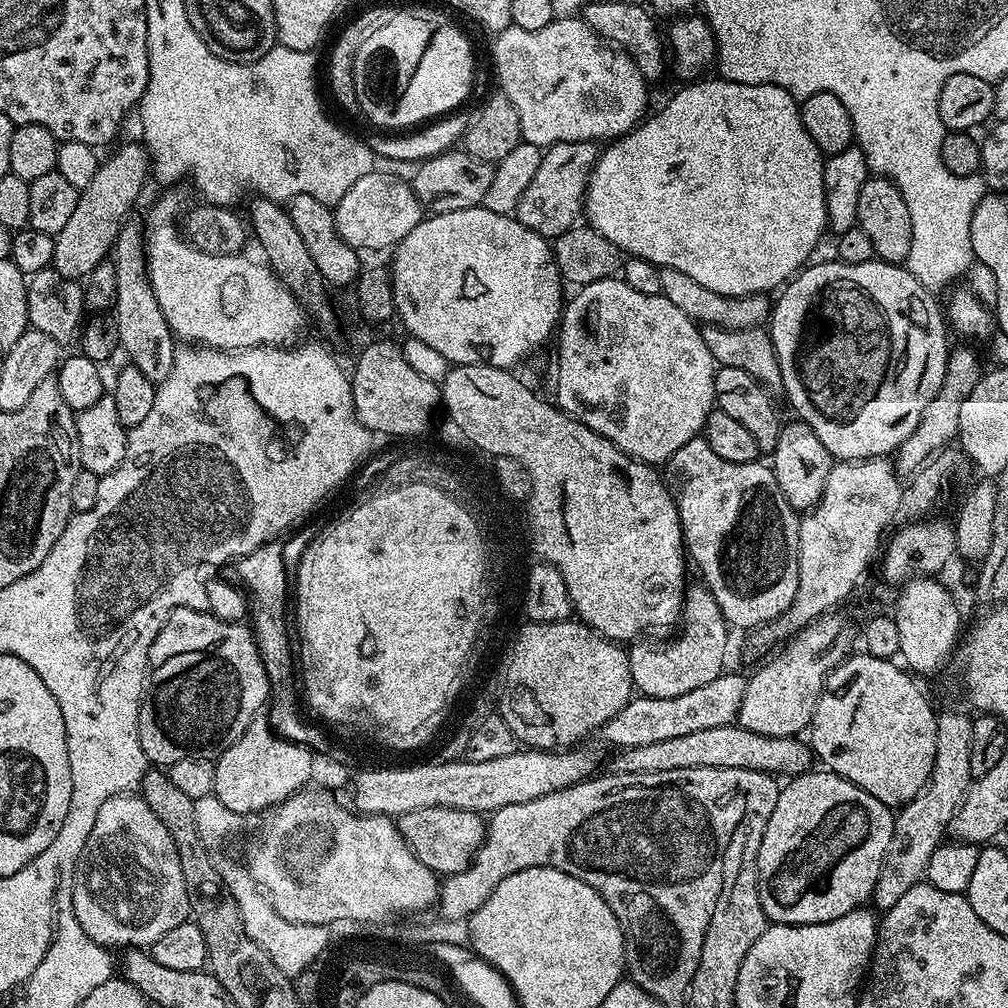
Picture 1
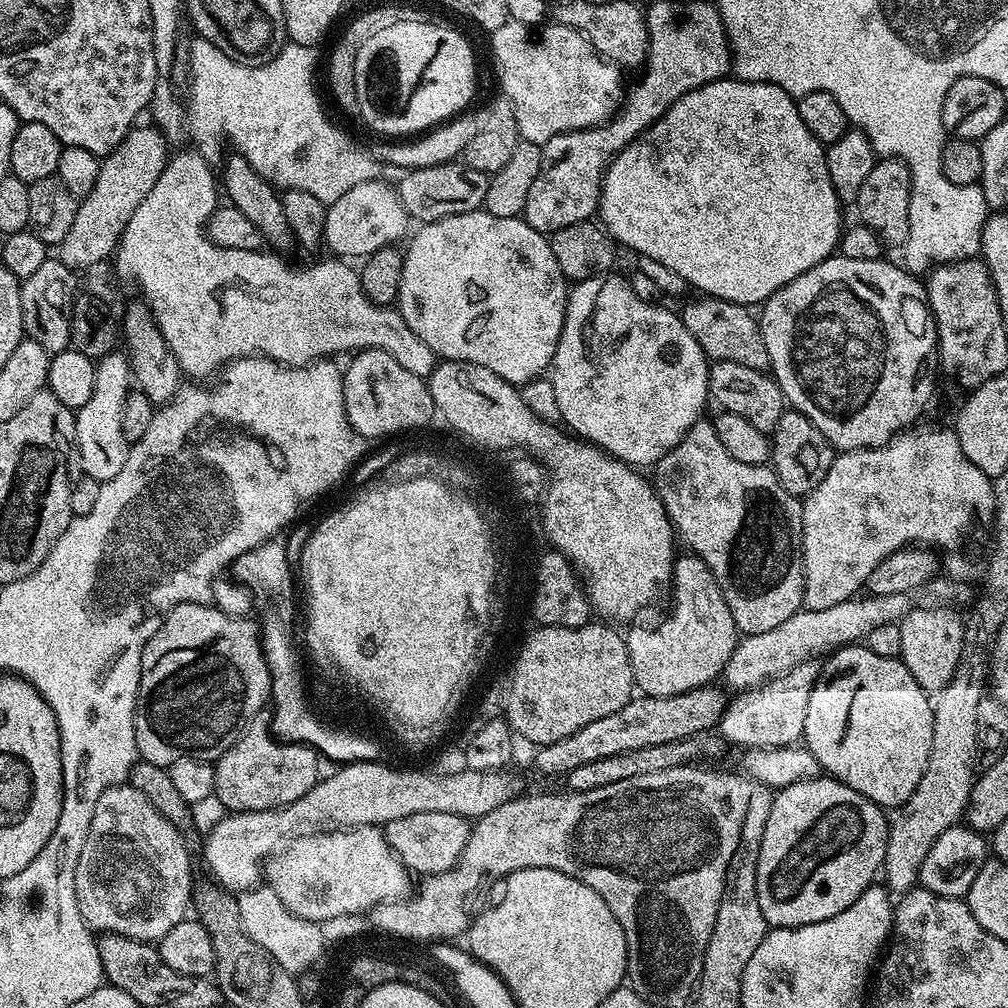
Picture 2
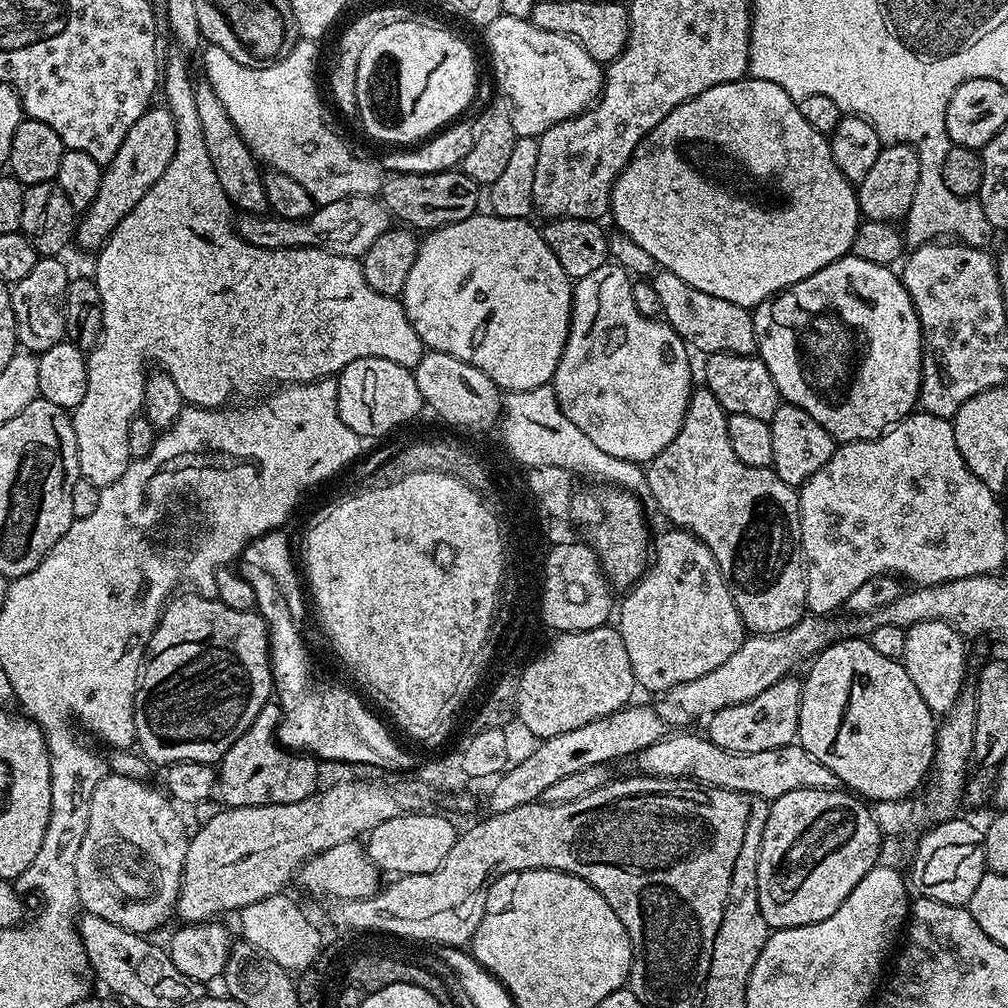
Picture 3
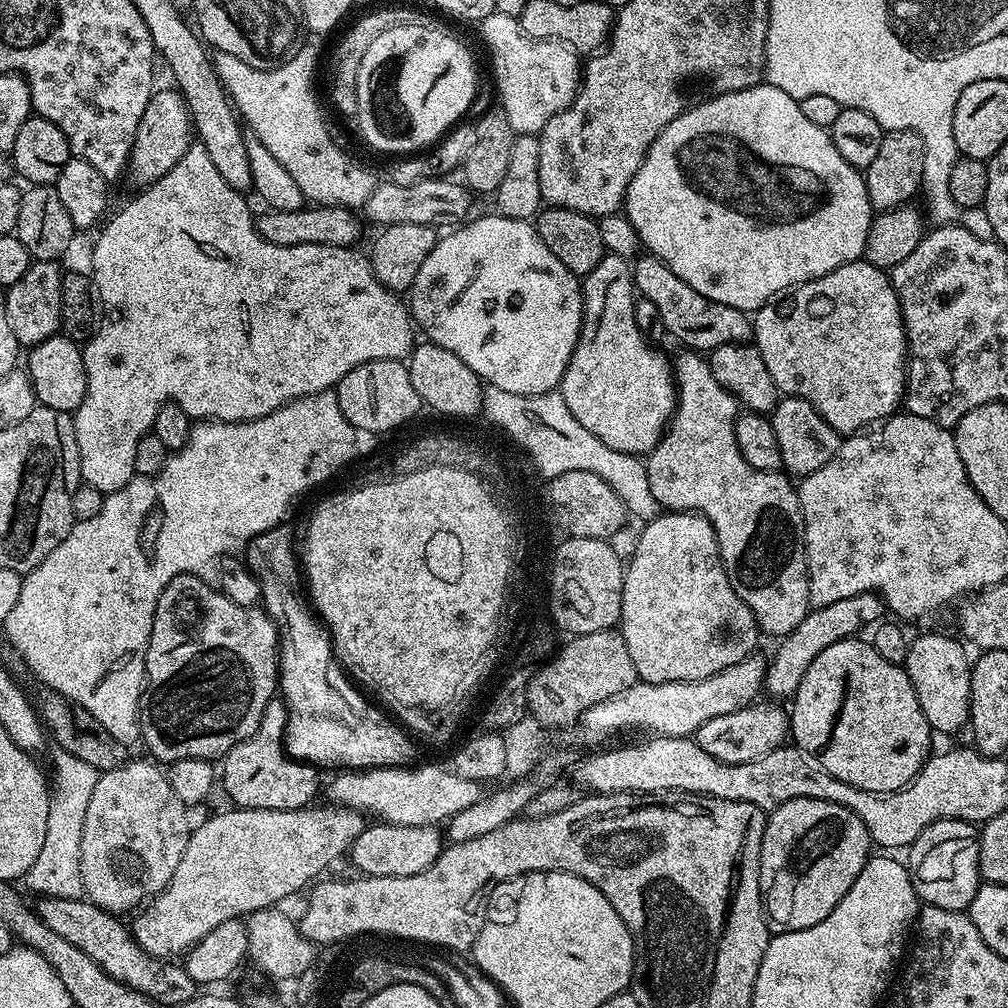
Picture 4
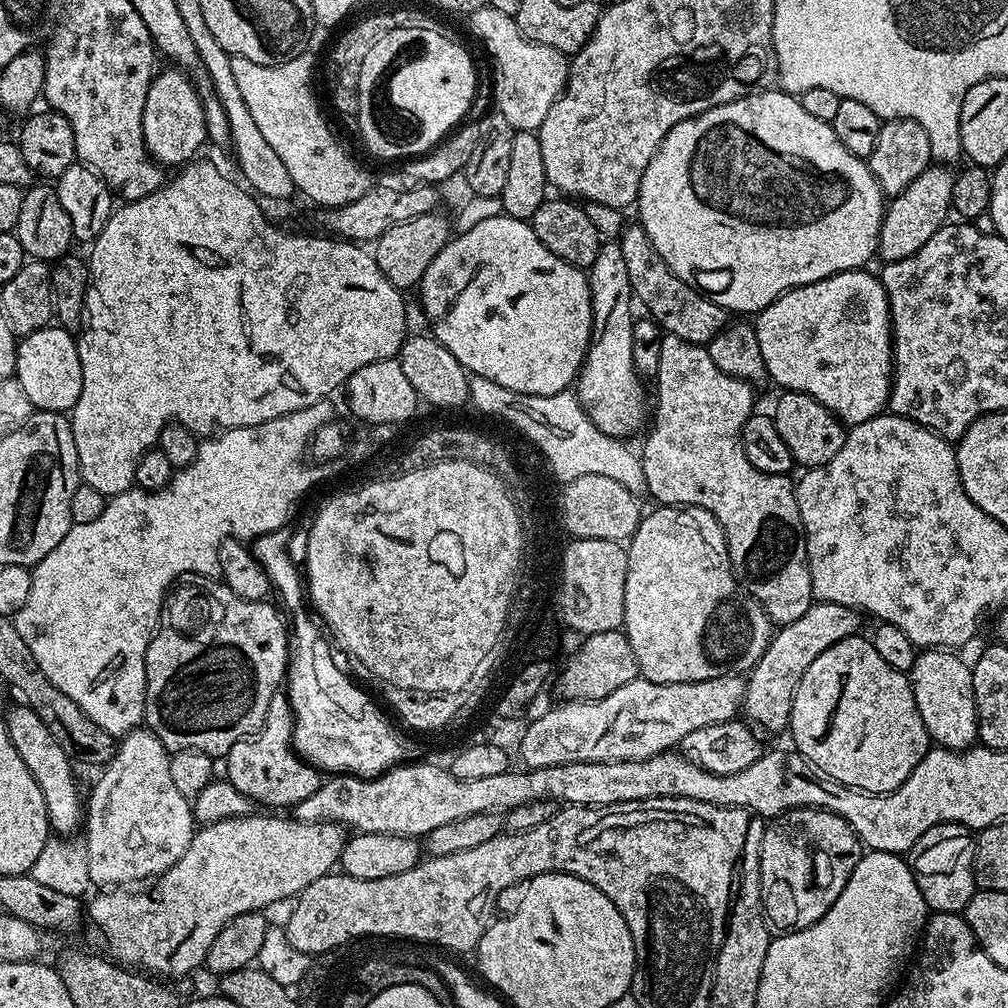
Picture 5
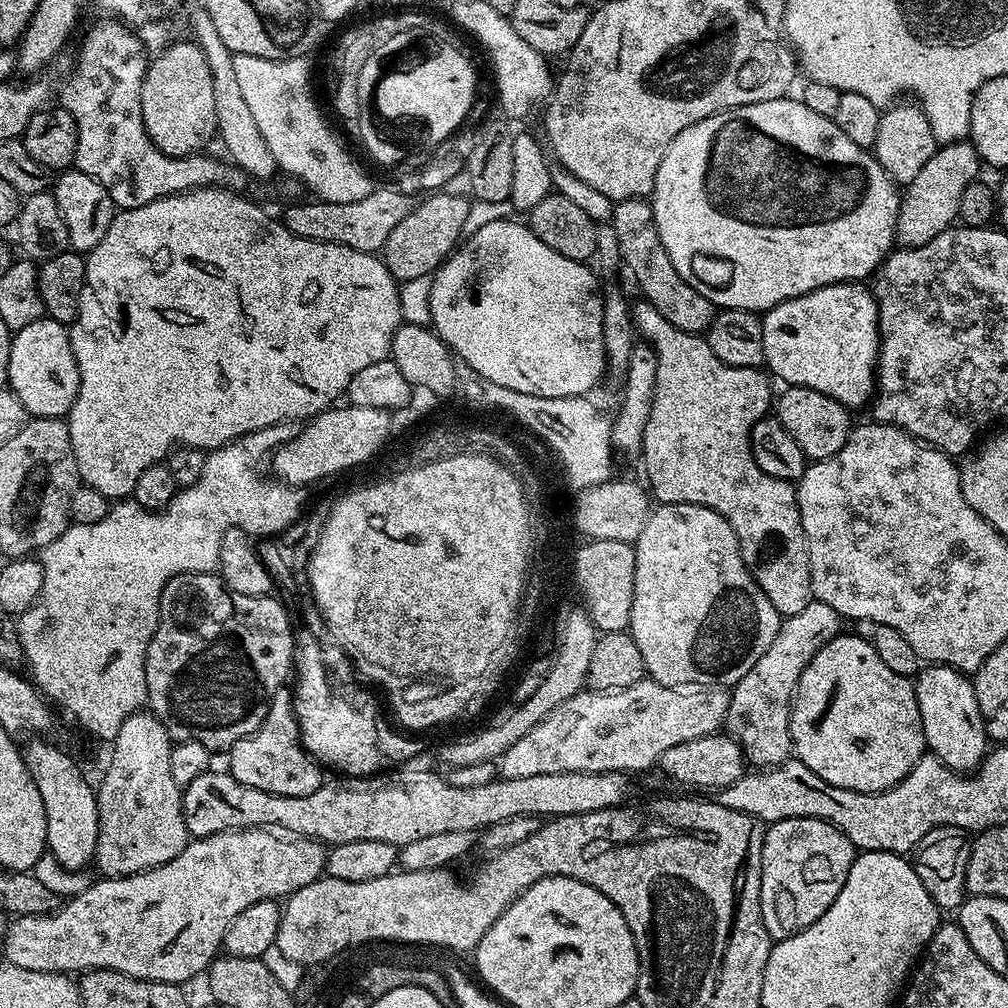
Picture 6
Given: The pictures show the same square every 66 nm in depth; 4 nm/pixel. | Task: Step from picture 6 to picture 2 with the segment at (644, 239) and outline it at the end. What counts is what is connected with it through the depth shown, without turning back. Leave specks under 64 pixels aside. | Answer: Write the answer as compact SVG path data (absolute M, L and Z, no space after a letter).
M703 294L695 297L684 309L679 309L680 321L694 334L694 342L702 346L704 355L709 361L725 360L738 362L742 366L751 366L753 370L765 370L770 362L770 354L766 354L766 342L762 342L762 330L759 319L752 316L743 304L735 304L729 300L719 300L717 296Z

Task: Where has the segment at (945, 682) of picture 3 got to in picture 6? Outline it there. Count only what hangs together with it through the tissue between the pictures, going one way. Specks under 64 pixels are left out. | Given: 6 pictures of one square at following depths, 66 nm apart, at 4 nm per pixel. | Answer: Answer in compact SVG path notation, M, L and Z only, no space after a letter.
M932 662L921 667L914 683L927 751L950 770L961 774L975 772L989 751L990 741L978 710L972 680L958 668Z

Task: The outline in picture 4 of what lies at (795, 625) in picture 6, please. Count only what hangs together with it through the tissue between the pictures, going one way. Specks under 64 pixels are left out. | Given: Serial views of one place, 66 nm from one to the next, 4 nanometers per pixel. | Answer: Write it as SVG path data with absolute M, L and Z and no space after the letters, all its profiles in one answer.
M863 592L854 594L854 598L842 598L839 602L830 602L830 606L821 608L813 607L802 622L793 632L779 641L776 653L770 656L768 660L768 669L764 675L763 691L769 692L769 697L780 698L776 696L785 696L791 698L795 696L806 670L810 670L810 662L826 650L826 646L834 646L834 642L839 640L851 640L864 627L875 625L881 619L880 615L885 615L886 609L883 600L876 592Z

